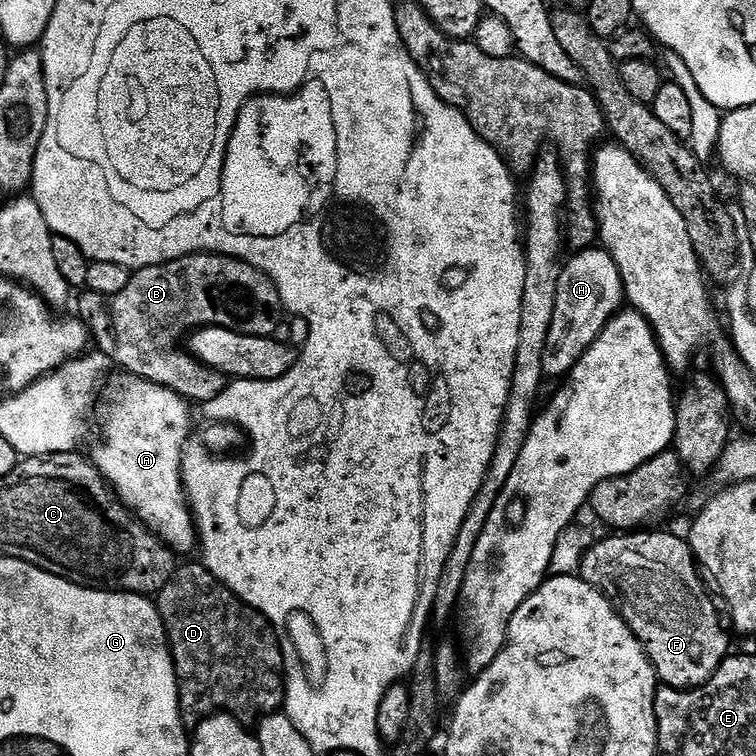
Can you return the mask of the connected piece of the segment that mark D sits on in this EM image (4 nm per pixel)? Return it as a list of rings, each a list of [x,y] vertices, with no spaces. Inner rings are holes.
[[[196,562],[196,564],[181,563],[177,567],[176,572],[170,578],[170,582],[166,582],[166,586],[158,594],[158,607],[164,629],[168,635],[168,648],[172,652],[172,661],[176,667],[176,685],[180,691],[180,716],[183,718],[185,725],[195,726],[201,720],[215,714],[233,716],[235,720],[241,722],[249,722],[248,720],[256,722],[263,716],[281,711],[284,702],[284,655],[280,649],[280,636],[277,629],[268,623],[268,619],[261,612],[257,612],[249,604],[241,602],[221,580],[214,578],[214,574],[210,574],[210,570],[200,562]]]

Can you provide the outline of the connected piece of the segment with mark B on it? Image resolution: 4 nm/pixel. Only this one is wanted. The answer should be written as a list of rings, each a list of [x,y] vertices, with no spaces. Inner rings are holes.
[[[198,252],[165,264],[133,271],[130,282],[126,282],[126,290],[111,298],[102,294],[84,294],[80,300],[78,316],[88,329],[94,344],[118,367],[125,368],[129,377],[166,386],[166,390],[174,390],[174,394],[182,399],[202,406],[222,394],[226,377],[196,359],[191,351],[184,349],[183,352],[180,349],[180,339],[184,335],[185,339],[197,328],[229,328],[247,336],[275,337],[279,333],[276,331],[280,328],[280,314],[282,315],[282,305],[279,292],[271,278],[265,276],[262,270],[233,256]]]

